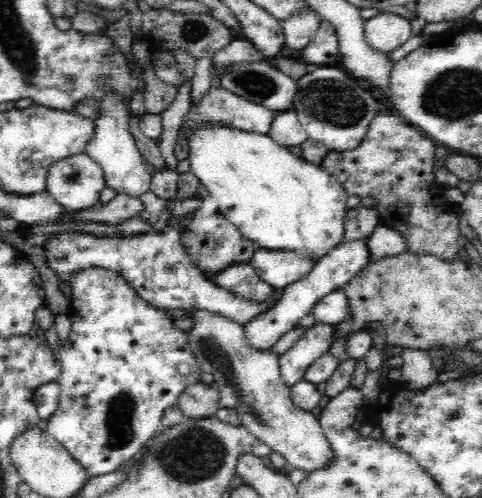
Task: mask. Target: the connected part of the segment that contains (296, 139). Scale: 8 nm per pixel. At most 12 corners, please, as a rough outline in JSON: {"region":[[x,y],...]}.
{"region":[[294,108],[277,113],[269,135],[287,149],[309,137]]}

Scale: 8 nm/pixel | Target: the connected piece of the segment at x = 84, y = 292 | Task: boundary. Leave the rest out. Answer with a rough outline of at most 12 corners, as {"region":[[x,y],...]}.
{"region":[[72,278],[46,431],[97,477],[202,370],[125,278]]}

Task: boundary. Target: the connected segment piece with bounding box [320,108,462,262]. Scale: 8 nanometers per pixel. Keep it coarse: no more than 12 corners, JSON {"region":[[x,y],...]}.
{"region":[[384,108],[322,170],[374,199],[406,254],[454,262],[436,143]]}

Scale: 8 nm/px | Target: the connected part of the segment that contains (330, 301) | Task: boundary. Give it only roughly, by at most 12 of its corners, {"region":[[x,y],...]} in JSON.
{"region":[[343,290],[324,295],[312,310],[316,324],[336,326],[351,314]]}

